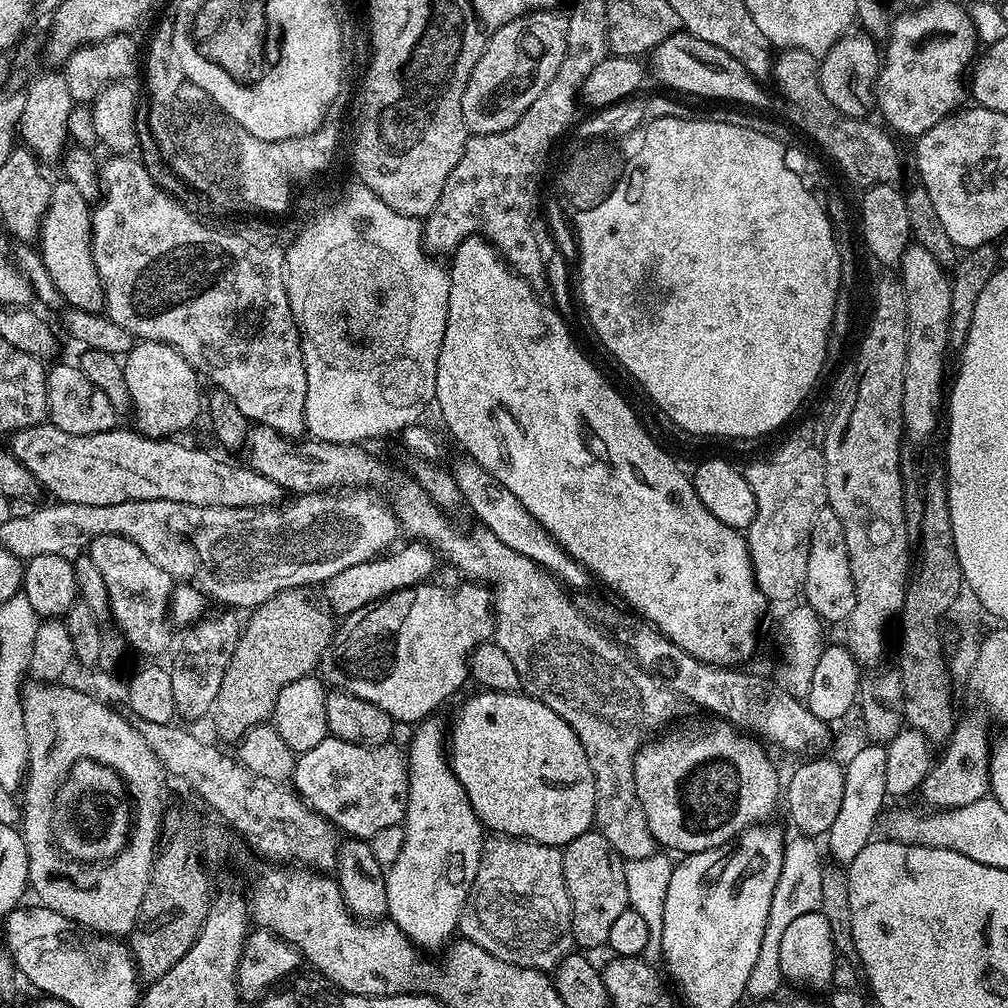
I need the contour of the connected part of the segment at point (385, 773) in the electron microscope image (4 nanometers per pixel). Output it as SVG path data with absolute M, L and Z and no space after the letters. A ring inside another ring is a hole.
M329 735L328 739L318 742L314 750L306 750L297 755L296 769L290 780L295 791L310 807L326 817L348 838L370 841L378 830L400 824L404 819L404 811L408 808L408 762L405 753L391 742L367 748Z

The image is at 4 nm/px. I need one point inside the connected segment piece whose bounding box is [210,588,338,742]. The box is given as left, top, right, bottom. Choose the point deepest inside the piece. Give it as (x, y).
(285, 639)

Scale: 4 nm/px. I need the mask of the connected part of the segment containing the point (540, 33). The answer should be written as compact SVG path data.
M549 10L527 12L506 22L506 26L492 35L462 94L462 118L469 133L481 136L501 132L514 126L514 122L530 110L530 102L550 86L550 78L554 78L558 66L562 66L567 29L567 15L560 10Z

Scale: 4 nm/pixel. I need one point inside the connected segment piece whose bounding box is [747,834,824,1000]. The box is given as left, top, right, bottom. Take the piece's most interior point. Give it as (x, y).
(798, 891)

